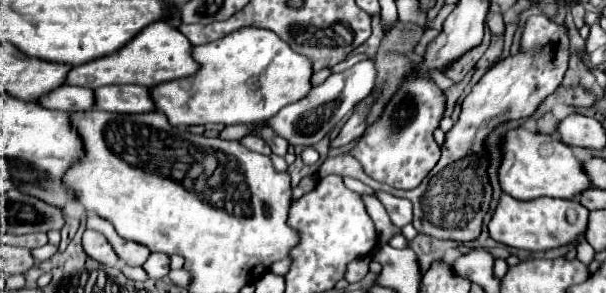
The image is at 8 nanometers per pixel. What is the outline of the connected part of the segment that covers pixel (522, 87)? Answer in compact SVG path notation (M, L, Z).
M529 16L521 34L521 52L493 64L485 72L485 76L473 86L471 94L463 100L459 120L447 132L437 166L427 174L427 178L417 188L395 190L391 186L375 182L365 174L361 164L349 154L341 154L337 158L325 160L317 174L319 178L329 174L351 176L371 186L373 190L387 190L393 196L411 200L415 212L413 226L421 234L435 236L441 240L457 240L457 242L475 240L481 234L481 222L489 210L489 204L485 204L485 190L489 190L489 202L491 202L491 186L487 180L487 152L483 148L485 138L499 122L531 116L539 106L539 102L543 102L549 94L553 94L561 84L569 68L569 58L571 58L571 50L569 50L569 36L565 24L545 20L545 16Z

